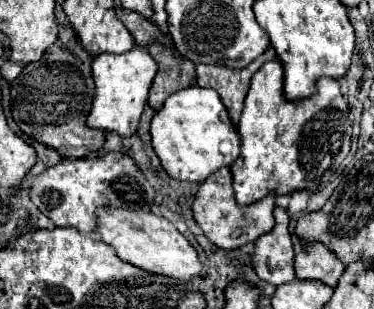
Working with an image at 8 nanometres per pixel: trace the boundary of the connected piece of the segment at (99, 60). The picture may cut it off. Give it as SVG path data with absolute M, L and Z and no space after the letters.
M134 47L122 55L112 55L112 53L96 55L92 61L96 95L86 123L96 129L116 131L122 137L136 133L156 71L158 71L158 63L150 55L148 47Z

